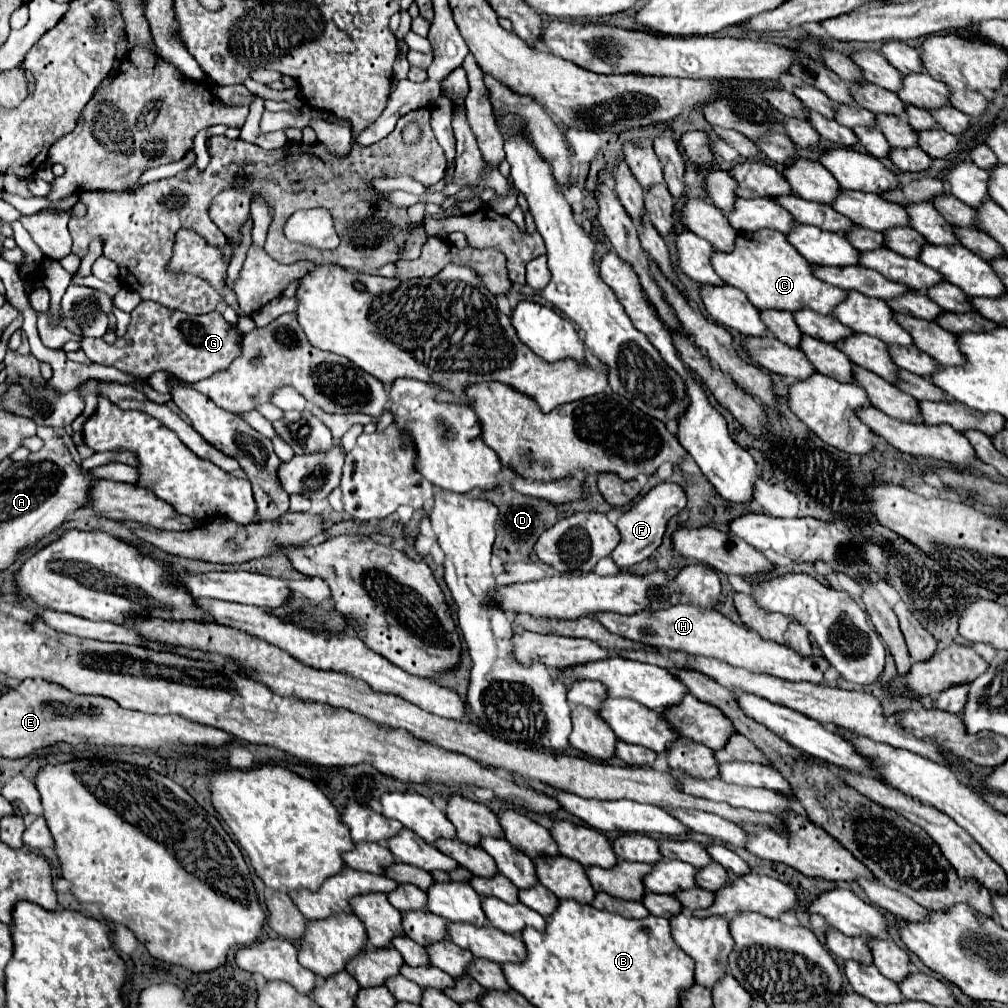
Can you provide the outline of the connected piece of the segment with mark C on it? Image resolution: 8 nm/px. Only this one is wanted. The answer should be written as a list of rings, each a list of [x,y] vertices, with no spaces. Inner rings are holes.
[[[760,230],[758,234],[740,232],[736,238],[736,250],[730,254],[714,252],[712,266],[726,284],[740,288],[758,310],[814,310],[820,314],[832,314],[846,298],[846,290],[818,280],[810,262],[798,254],[782,232],[776,230]]]

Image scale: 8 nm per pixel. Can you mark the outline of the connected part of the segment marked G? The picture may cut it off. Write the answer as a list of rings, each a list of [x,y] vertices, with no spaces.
[[[142,302],[132,310],[132,320],[126,336],[112,346],[102,338],[82,338],[80,346],[90,362],[112,366],[124,374],[146,380],[152,372],[164,370],[184,382],[196,384],[222,370],[228,370],[234,358],[242,354],[242,334],[236,324],[224,320],[220,312],[192,316],[180,310],[170,310],[158,302]]]

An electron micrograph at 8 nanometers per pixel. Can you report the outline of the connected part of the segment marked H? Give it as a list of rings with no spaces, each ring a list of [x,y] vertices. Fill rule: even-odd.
[[[692,604],[672,606],[670,610],[658,610],[658,612],[642,610],[630,616],[596,614],[596,618],[612,634],[618,634],[622,638],[628,638],[646,646],[654,646],[660,650],[680,650],[680,652],[686,652],[688,656],[706,656],[706,658],[712,658],[718,652],[718,660],[736,668],[744,668],[756,674],[770,674],[770,676],[792,680],[792,682],[824,684],[824,672],[828,668],[828,662],[822,656],[804,658],[786,646],[780,646],[776,642],[766,642],[756,632],[736,626],[732,620],[728,620],[720,612],[718,612],[718,632],[710,614],[704,610],[698,610]]]

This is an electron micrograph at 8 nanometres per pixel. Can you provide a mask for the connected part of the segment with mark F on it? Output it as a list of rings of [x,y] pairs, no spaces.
[[[662,482],[656,484],[650,492],[646,492],[646,496],[642,496],[630,510],[626,510],[616,524],[620,530],[620,544],[612,552],[612,560],[616,562],[616,566],[628,568],[646,560],[660,546],[668,520],[674,514],[678,514],[684,506],[686,506],[686,492],[680,484]]]

